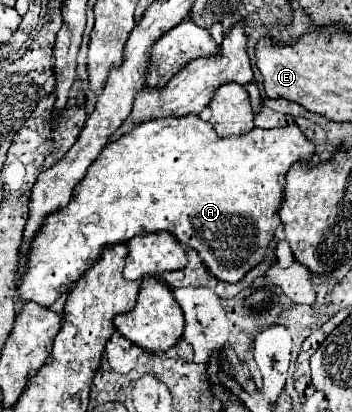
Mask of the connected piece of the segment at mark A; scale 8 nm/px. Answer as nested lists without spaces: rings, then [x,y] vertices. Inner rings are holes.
[[[198,115],[140,123],[120,139],[108,143],[88,167],[86,177],[74,187],[72,201],[44,219],[26,255],[24,275],[18,283],[18,299],[22,303],[34,301],[40,307],[50,307],[98,261],[104,245],[126,243],[136,235],[158,231],[170,231],[180,243],[198,251],[216,279],[238,283],[266,259],[266,249],[274,239],[274,209],[282,203],[288,169],[300,159],[308,161],[312,155],[314,145],[294,125],[252,129],[240,137],[218,137],[214,127]]]

